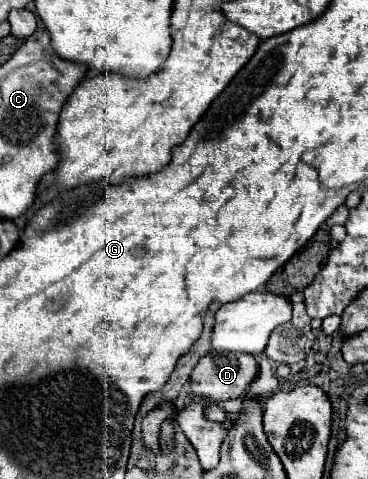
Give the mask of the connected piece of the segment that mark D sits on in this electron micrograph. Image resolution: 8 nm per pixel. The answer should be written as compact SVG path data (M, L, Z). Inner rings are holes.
M209 352L199 360L191 374L191 392L199 396L209 396L211 400L231 400L239 398L245 388L259 376L259 364L251 354L235 354L235 352Z

